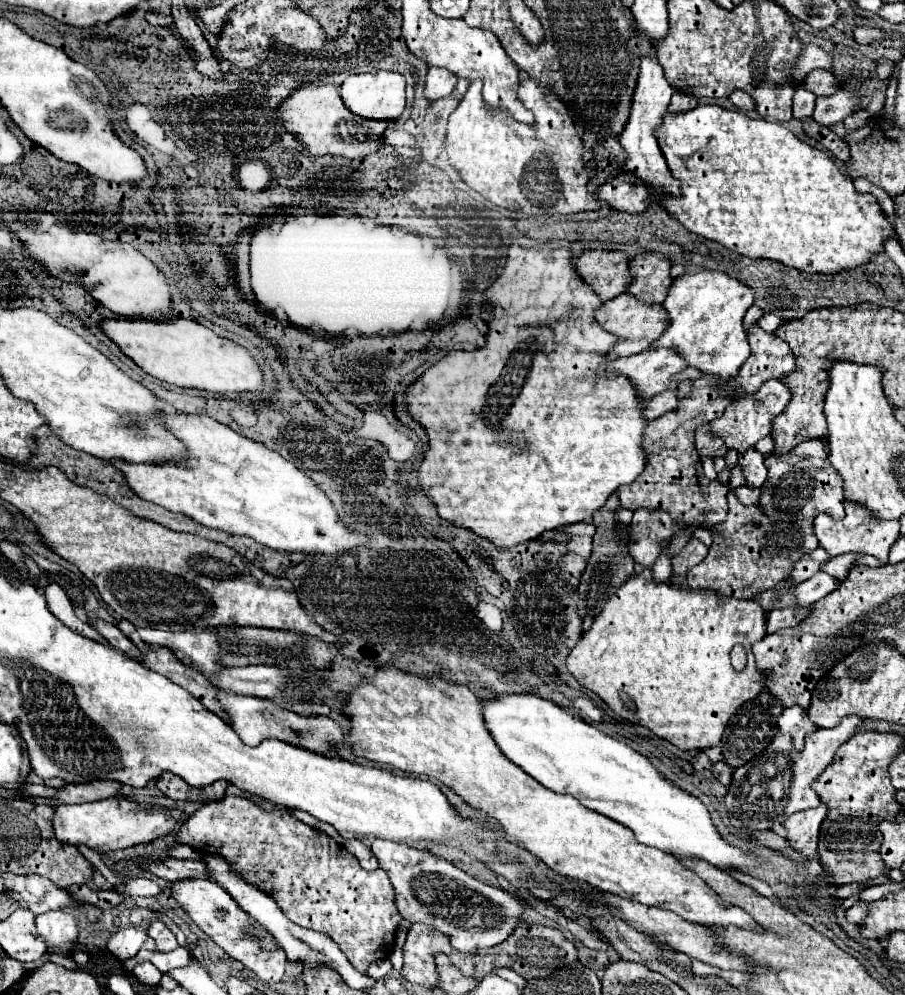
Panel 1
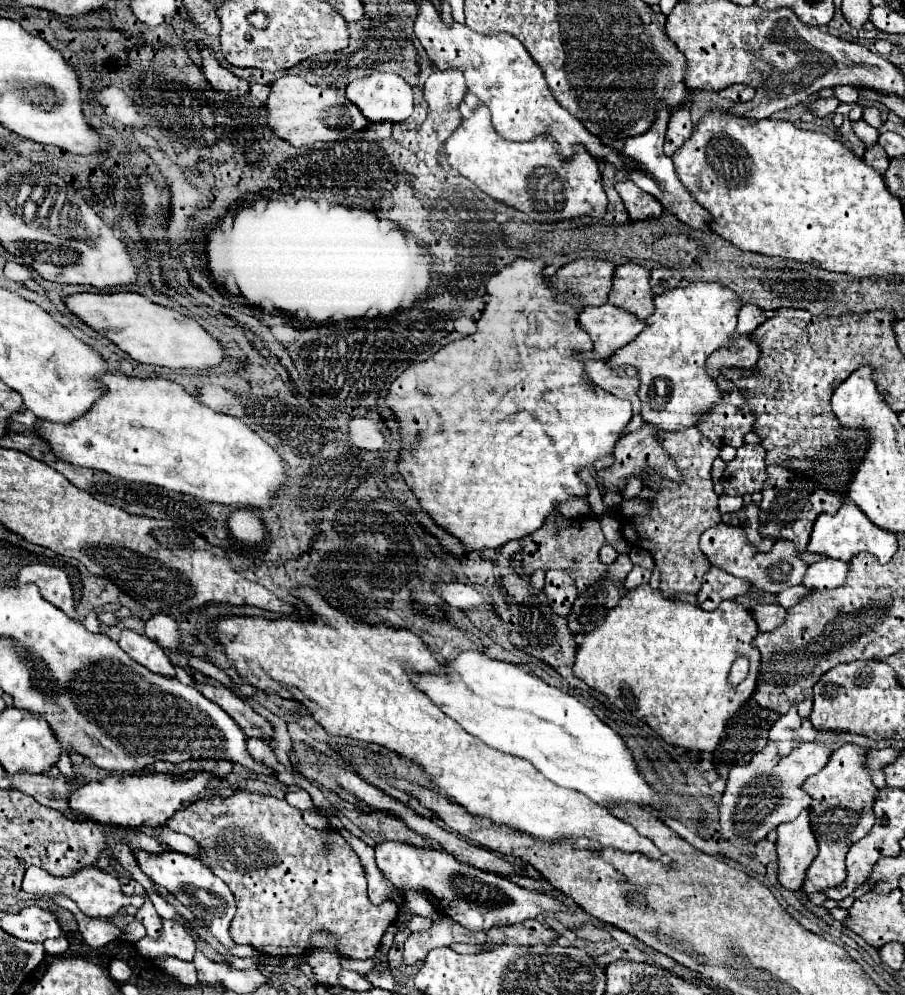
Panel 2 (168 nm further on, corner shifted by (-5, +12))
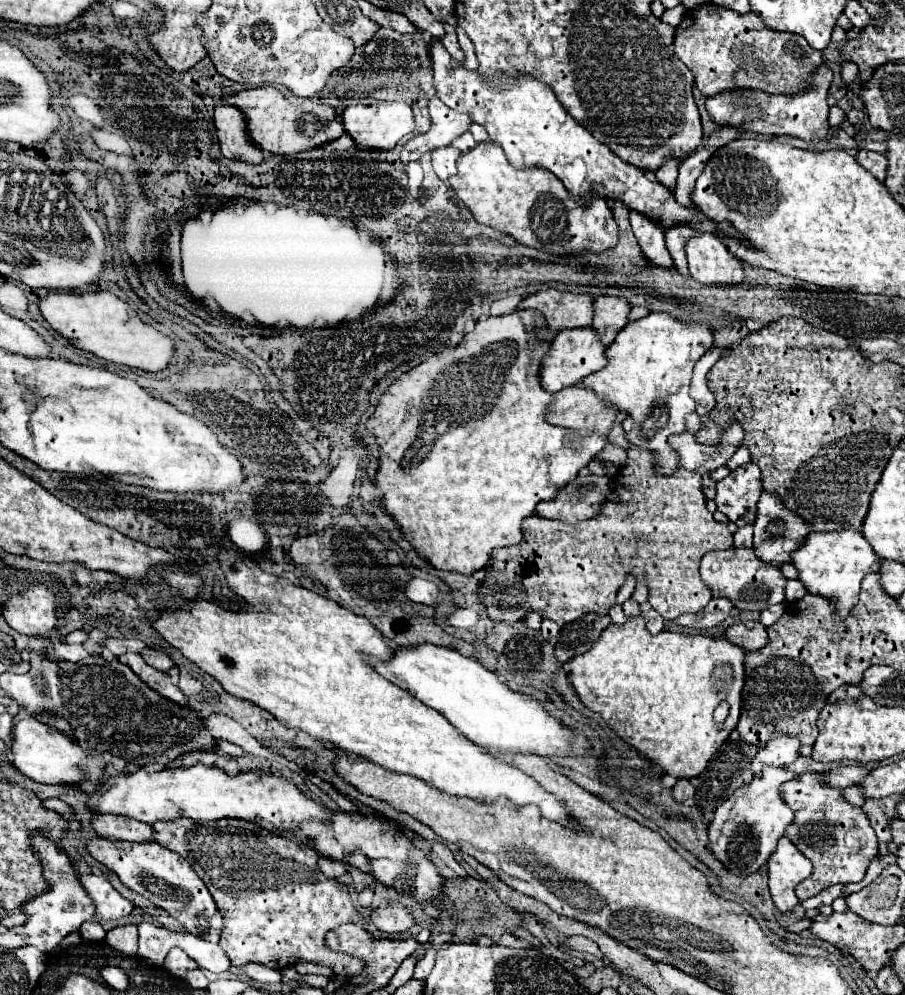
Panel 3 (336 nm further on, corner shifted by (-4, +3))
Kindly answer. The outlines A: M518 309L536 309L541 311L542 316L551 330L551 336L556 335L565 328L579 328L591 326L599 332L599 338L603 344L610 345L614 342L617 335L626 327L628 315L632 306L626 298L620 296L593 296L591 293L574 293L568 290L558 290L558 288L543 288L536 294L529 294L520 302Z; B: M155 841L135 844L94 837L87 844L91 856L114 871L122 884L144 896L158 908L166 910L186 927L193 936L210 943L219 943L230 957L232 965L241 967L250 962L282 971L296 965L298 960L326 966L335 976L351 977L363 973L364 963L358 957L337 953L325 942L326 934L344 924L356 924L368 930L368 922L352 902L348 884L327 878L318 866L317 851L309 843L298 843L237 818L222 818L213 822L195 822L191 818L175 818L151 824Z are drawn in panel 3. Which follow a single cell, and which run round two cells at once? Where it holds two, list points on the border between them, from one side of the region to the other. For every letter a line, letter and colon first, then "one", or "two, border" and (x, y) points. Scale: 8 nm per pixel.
A: two, border (594, 296), (593, 311), (591, 325)
B: two, border (155, 841), (179, 853), (206, 886), (223, 917), (219, 942)

